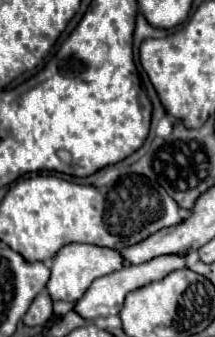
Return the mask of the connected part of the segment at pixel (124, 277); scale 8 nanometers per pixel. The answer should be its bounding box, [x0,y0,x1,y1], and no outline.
[74,255,186,321]

